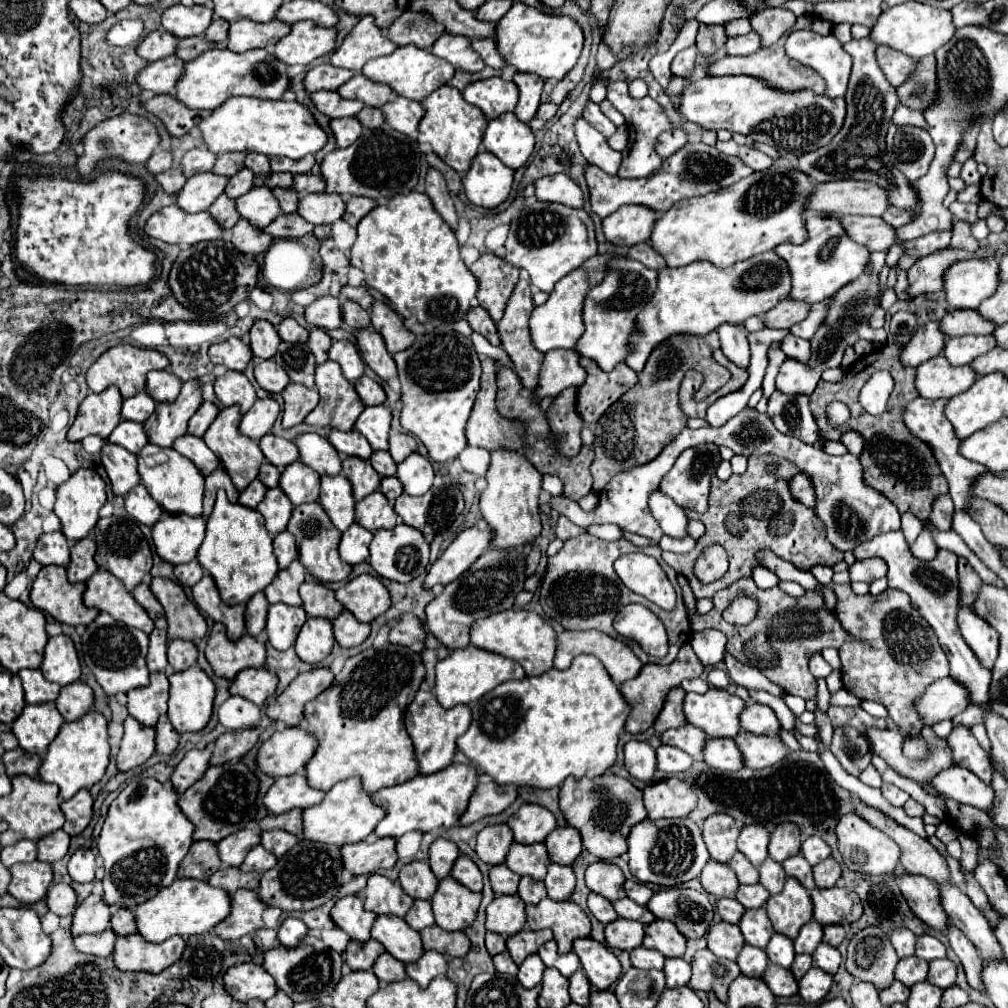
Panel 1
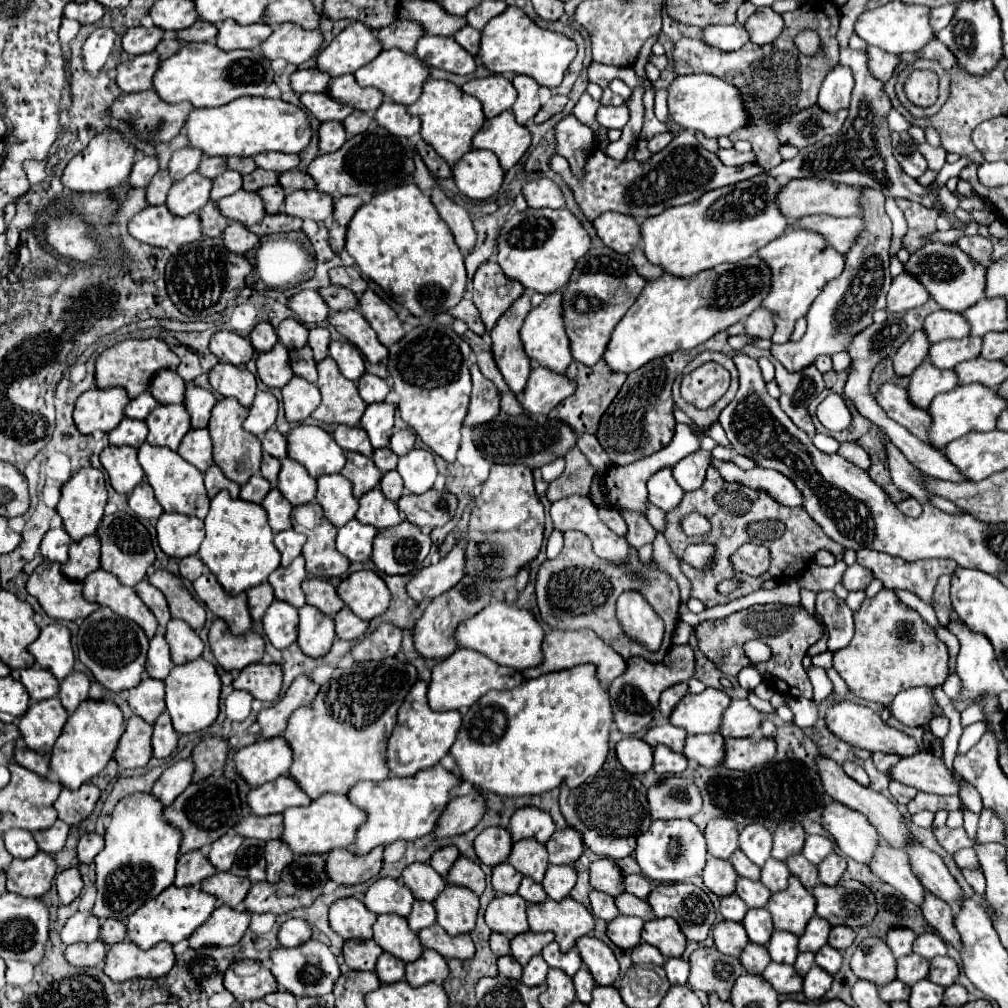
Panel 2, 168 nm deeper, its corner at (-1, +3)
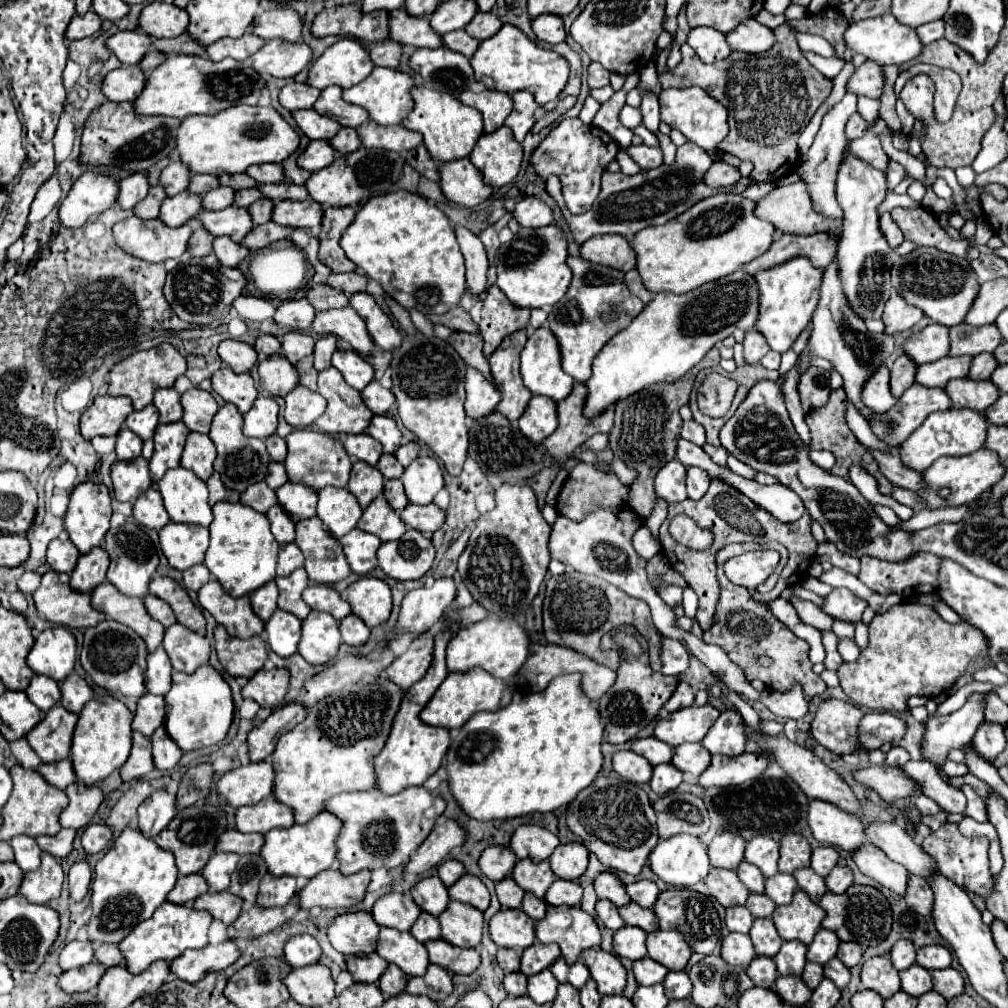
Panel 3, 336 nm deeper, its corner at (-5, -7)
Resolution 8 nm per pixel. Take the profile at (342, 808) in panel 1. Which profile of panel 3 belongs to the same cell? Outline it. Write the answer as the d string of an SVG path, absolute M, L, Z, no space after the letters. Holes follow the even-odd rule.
M322 812L306 824L294 824L290 828L274 828L266 834L266 844L260 850L262 858L268 864L268 872L274 876L296 876L296 878L314 878L318 872L332 868L336 864L338 854L338 836L342 830L342 822L332 812Z

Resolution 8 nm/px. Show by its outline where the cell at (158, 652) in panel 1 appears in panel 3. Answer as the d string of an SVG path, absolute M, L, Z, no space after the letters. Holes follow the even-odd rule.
M158 646L152 654L148 654L148 668L146 668L146 690L150 694L164 696L170 690L170 676L172 676L172 664L168 654L162 646Z

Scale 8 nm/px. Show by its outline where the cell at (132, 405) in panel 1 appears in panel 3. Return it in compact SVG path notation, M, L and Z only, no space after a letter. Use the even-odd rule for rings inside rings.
M150 404L140 412L132 412L126 418L126 428L130 428L134 434L138 434L142 440L150 438L154 434L154 428L158 424L158 410Z

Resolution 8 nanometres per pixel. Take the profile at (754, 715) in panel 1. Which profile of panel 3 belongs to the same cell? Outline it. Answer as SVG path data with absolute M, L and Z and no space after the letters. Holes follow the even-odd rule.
M726 710L720 714L720 718L714 722L706 738L702 740L706 750L710 754L726 754L726 756L738 756L746 750L748 744L748 732L744 726L744 720L740 712Z

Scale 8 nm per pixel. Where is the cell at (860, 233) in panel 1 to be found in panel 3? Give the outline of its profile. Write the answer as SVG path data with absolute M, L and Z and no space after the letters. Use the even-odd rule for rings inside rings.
M816 232L816 234L782 234L776 238L766 250L766 254L758 256L754 262L748 262L746 272L754 274L766 266L776 266L778 262L786 262L794 256L808 256L814 266L828 266L834 262L838 250L838 240L834 234Z

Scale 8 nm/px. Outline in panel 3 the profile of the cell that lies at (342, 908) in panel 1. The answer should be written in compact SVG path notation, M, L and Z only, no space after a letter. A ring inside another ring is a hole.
M346 912L346 914L340 914L332 920L332 924L328 926L328 938L330 938L330 944L342 952L344 956L352 956L352 954L372 954L376 950L376 940L378 940L378 932L380 932L380 926L374 922L372 914L370 912Z

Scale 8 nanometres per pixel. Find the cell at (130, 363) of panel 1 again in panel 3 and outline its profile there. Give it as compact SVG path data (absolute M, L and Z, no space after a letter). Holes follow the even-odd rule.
M160 344L146 352L136 352L122 362L114 364L110 370L110 396L128 396L132 400L134 410L142 410L152 402L152 396L158 388L170 388L178 376L186 372L186 360L172 344Z

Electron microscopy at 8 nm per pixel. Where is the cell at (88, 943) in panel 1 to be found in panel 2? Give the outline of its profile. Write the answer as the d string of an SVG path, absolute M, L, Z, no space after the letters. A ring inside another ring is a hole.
M96 940L92 944L72 944L64 952L68 964L82 966L82 968L102 966L104 956L106 956L106 944L102 944L102 940Z

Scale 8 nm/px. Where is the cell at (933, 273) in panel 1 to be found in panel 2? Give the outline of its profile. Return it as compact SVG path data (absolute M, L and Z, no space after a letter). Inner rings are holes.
M900 274L892 280L892 286L888 290L886 310L900 314L900 312L906 312L906 310L926 304L928 298L930 296L928 296L926 288L922 288L922 284L914 276Z

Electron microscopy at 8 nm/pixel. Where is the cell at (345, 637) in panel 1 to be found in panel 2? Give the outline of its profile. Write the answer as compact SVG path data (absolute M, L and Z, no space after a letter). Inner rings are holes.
M344 606L334 620L336 620L336 636L342 640L358 640L360 636L364 636L368 628L368 622L358 618L348 606Z

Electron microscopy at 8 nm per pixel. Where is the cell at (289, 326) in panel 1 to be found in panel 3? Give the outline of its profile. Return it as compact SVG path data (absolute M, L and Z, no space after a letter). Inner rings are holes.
M288 332L282 338L282 352L292 364L296 364L314 352L314 338L304 332Z

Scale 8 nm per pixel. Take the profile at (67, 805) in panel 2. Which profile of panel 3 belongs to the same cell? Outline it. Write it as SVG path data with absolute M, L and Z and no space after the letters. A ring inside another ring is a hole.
M70 784L66 788L66 796L70 798L70 804L60 814L60 824L62 828L74 830L88 826L104 800L104 794L98 786L82 786L82 784Z

